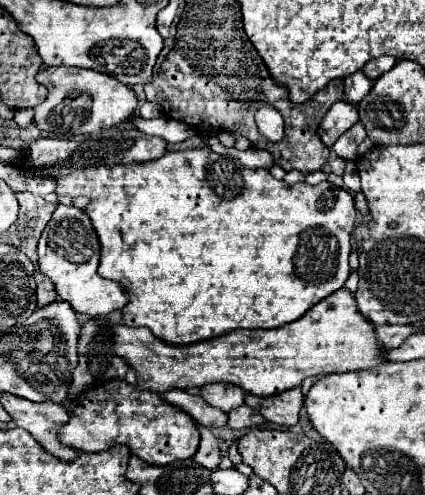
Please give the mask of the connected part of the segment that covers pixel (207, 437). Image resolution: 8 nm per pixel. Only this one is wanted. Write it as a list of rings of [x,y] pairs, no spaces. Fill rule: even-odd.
[[[199,426],[199,432],[201,432],[201,446],[195,454],[195,462],[201,464],[203,468],[209,468],[209,470],[217,470],[219,464],[221,464],[221,452],[219,452],[219,442],[217,438],[213,436],[213,432],[205,426]]]

